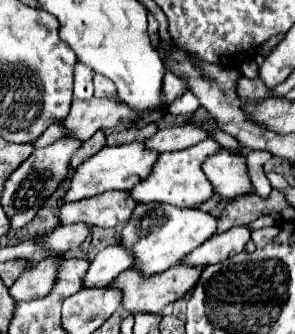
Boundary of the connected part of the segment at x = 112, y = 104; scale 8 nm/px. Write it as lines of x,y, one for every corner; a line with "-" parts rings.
92,97
88,101
74,99
70,115
64,119
64,125
68,127
70,135
86,141
98,129
110,129
126,121
142,127
146,123
160,120
165,114
163,111
155,111
140,118
120,97

